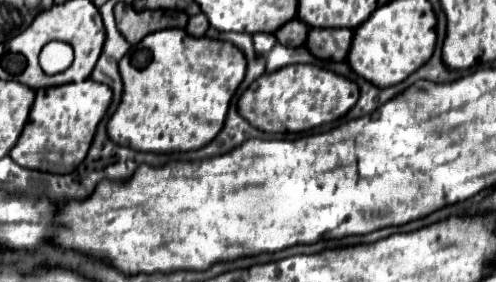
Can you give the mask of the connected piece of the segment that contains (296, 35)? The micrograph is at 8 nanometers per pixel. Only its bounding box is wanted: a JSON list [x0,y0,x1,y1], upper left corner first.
[276,19,310,47]

